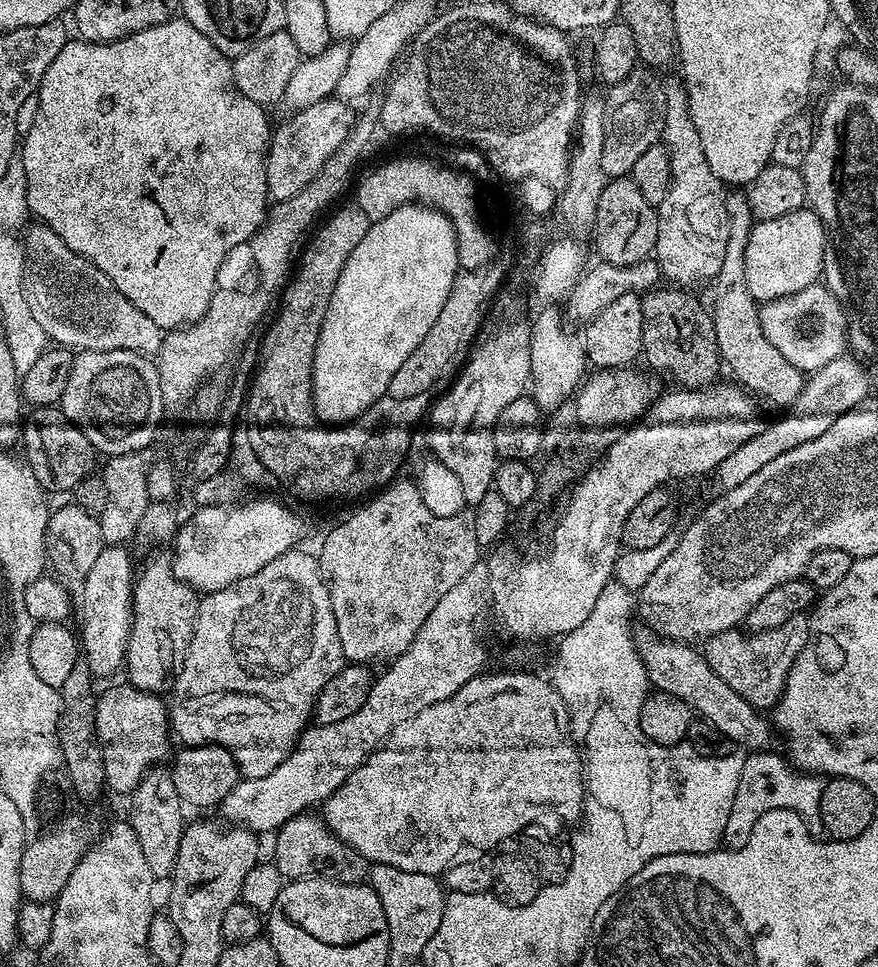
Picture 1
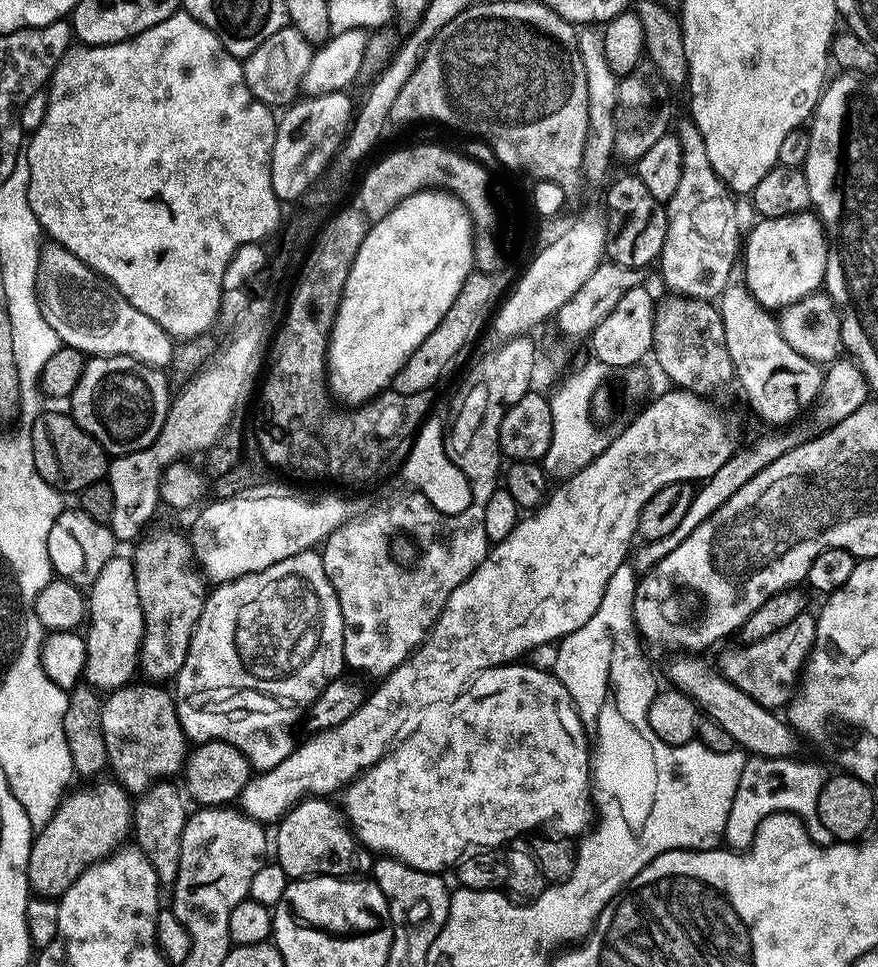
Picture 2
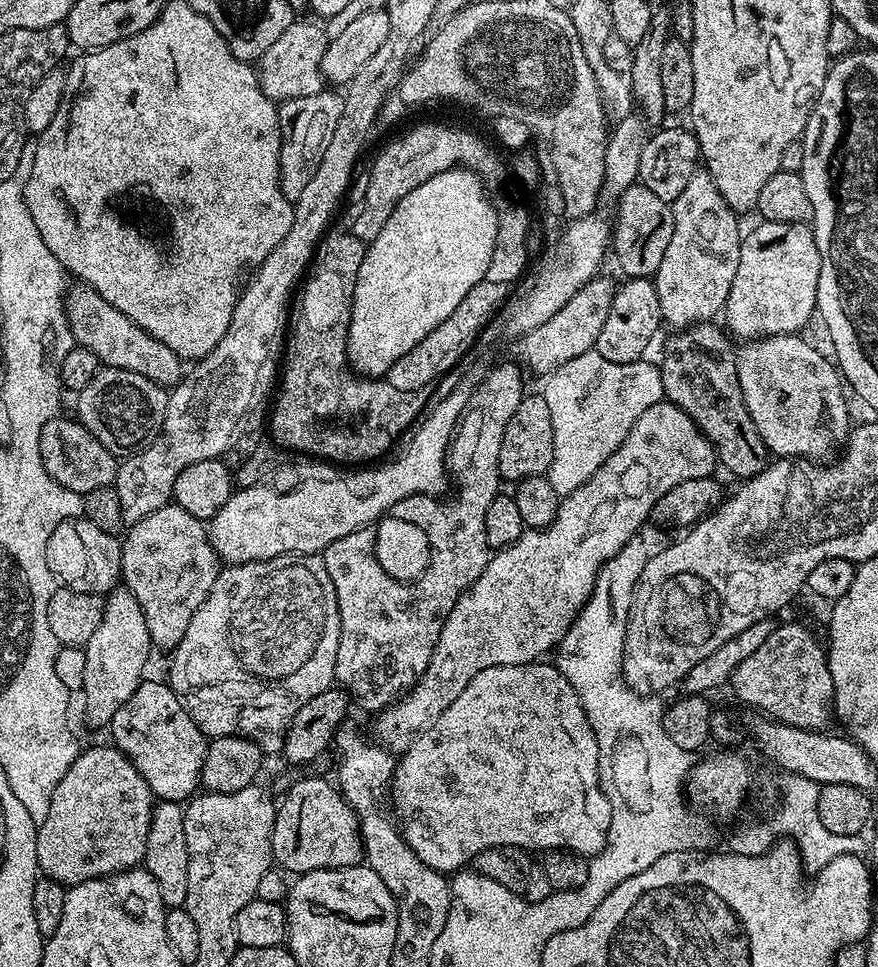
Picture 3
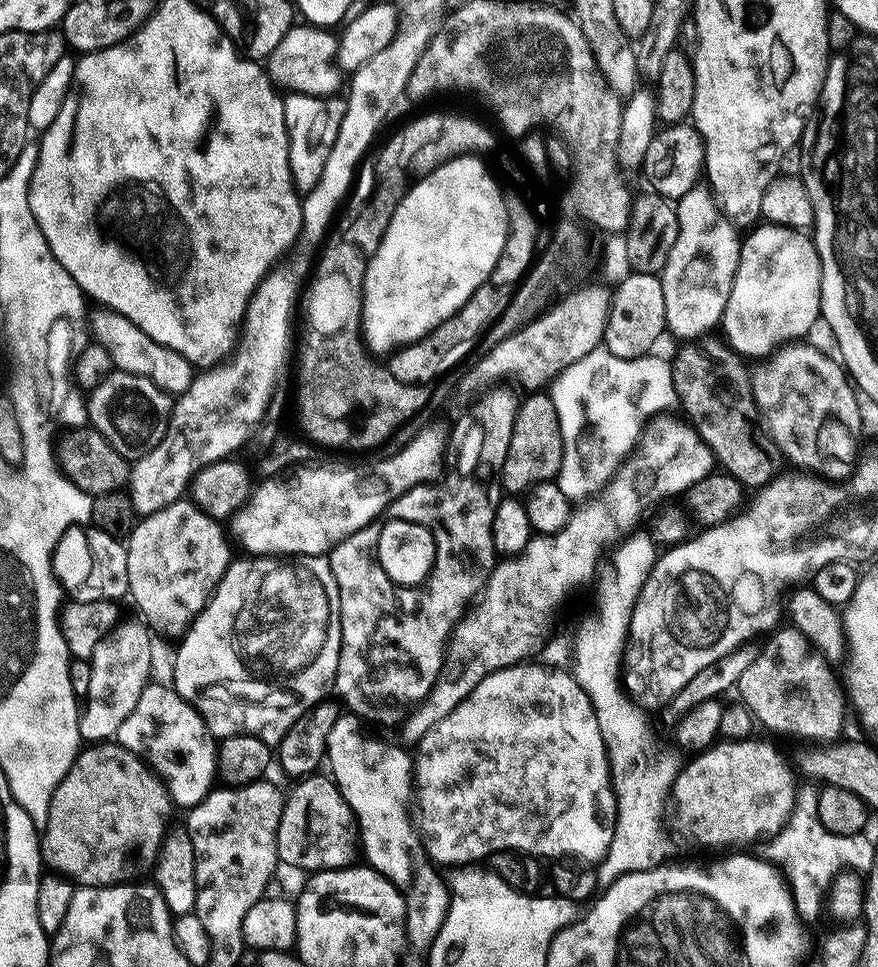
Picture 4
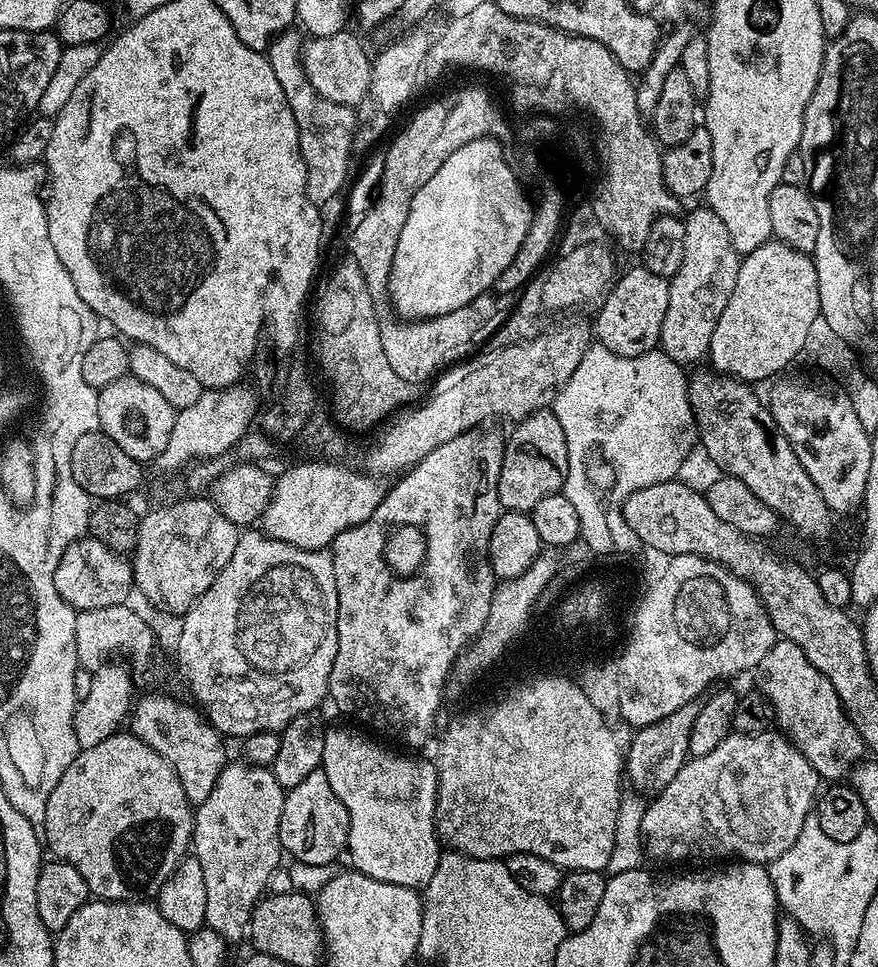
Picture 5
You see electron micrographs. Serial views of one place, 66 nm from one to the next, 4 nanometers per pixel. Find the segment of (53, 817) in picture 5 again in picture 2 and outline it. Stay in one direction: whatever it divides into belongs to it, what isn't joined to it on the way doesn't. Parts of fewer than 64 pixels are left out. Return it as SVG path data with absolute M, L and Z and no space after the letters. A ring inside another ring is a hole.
M97 779L89 788L69 791L45 828L35 833L30 862L28 887L35 895L59 898L70 885L77 883L84 871L89 871L99 860L105 860L129 839L132 832L133 797L127 788L115 779ZM72 824L88 824L88 836Z

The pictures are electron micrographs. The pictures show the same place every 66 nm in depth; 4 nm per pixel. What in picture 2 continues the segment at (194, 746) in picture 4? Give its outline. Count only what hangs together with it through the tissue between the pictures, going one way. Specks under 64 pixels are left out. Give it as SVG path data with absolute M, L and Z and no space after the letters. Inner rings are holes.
M129 682L109 691L100 705L100 728L108 755L107 767L132 794L142 793L157 782L179 777L190 751L190 741L180 725L173 693L156 682L136 683Z

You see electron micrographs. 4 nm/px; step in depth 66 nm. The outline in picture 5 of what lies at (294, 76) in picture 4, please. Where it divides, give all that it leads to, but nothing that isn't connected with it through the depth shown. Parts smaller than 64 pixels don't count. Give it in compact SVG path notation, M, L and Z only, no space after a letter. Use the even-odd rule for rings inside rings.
M350 30L309 39L303 45L301 60L303 68L306 70L307 80L315 92L322 95L322 98L351 108L358 106L364 100L372 77L372 60Z

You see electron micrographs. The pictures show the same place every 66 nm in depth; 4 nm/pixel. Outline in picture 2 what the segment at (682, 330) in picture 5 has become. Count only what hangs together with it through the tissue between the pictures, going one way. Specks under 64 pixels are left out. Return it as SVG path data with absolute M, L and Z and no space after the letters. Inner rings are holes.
M694 126L679 129L682 146L682 178L678 190L668 201L666 242L660 251L658 269L668 292L690 300L715 301L728 281L733 279L732 267L737 267L742 252L742 228L736 221L733 193L714 174L710 158L706 158L706 142Z

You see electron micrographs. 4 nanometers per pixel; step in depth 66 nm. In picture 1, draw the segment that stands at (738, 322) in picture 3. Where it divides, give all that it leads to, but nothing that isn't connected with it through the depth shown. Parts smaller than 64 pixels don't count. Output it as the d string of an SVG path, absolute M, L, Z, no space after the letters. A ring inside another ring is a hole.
M807 207L752 225L744 269L748 295L757 302L780 299L810 287L821 279L826 255L826 231L823 221Z

